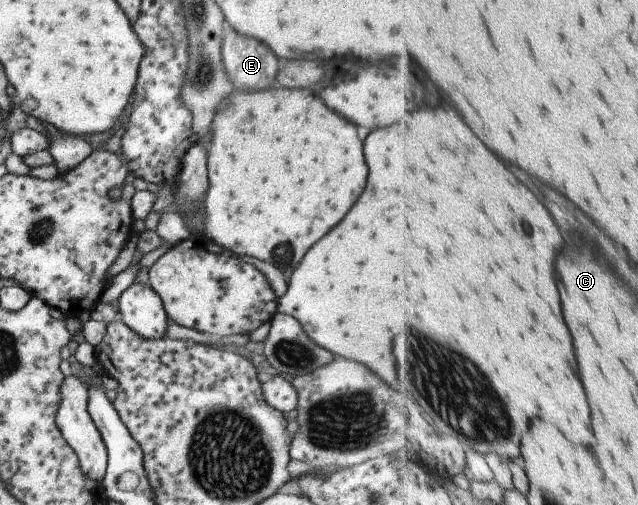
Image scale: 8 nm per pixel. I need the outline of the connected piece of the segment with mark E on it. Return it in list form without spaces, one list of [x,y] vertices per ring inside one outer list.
[[[226,26],[220,43],[220,57],[226,79],[232,90],[243,89],[244,92],[251,93],[253,89],[275,87],[275,75],[277,75],[279,61],[265,45],[261,45],[253,37],[241,35]]]

